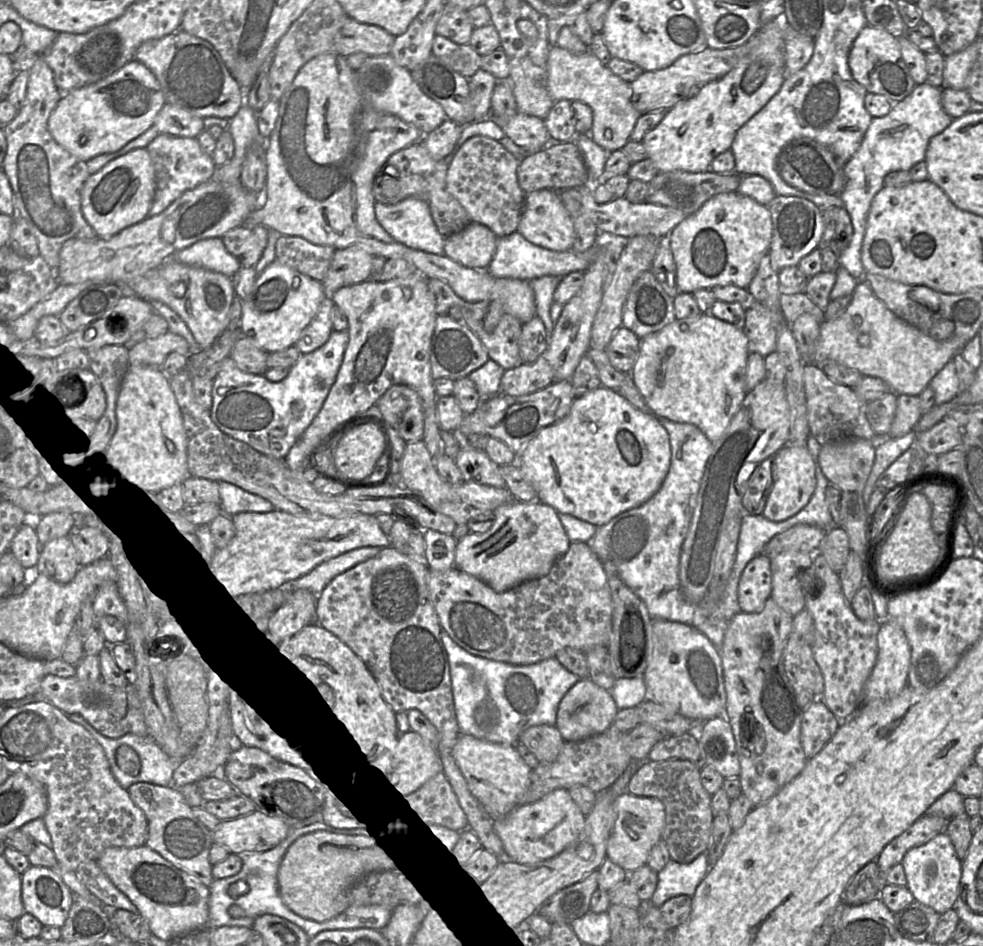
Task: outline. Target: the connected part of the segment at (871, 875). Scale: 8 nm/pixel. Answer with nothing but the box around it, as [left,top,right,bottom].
[842,861,886,906]

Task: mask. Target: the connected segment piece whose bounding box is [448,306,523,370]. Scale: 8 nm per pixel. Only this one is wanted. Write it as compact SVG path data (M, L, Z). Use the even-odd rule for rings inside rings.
M460 306L451 307L448 316L454 321L466 325L482 343L489 359L504 370L523 364L519 349L522 324L514 316L503 313L492 332L487 332L484 329L483 320L475 319L471 311Z

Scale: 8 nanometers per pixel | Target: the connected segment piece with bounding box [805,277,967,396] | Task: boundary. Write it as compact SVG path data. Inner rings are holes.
M859 279L855 290L852 294L852 300L850 304L847 306L844 313L842 313L840 316L833 320L825 320L820 324L820 336L818 338L818 341L816 342L816 347L814 350L814 362L813 364L805 364L805 365L818 365L822 366L824 363L828 361L835 361L843 366L856 369L858 370L863 376L872 376L872 377L878 377L882 380L884 380L890 387L891 391L895 394L902 395L913 395L913 396L919 396L920 393L929 385L930 381L934 378L934 376L944 368L944 366L950 361L953 360L953 358L960 354L965 345L967 343L964 343L961 341L957 336L953 336L947 340L944 341L938 341L918 328L912 326L908 322L904 321L903 319L899 318L896 314L894 314L879 298L876 297L874 292L872 291L869 283L864 279Z

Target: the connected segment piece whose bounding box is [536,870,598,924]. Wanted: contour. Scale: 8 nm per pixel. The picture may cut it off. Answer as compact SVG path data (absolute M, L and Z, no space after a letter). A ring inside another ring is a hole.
M598 870L564 887L545 900L536 913L552 923L570 924L590 909L593 892L598 888Z

